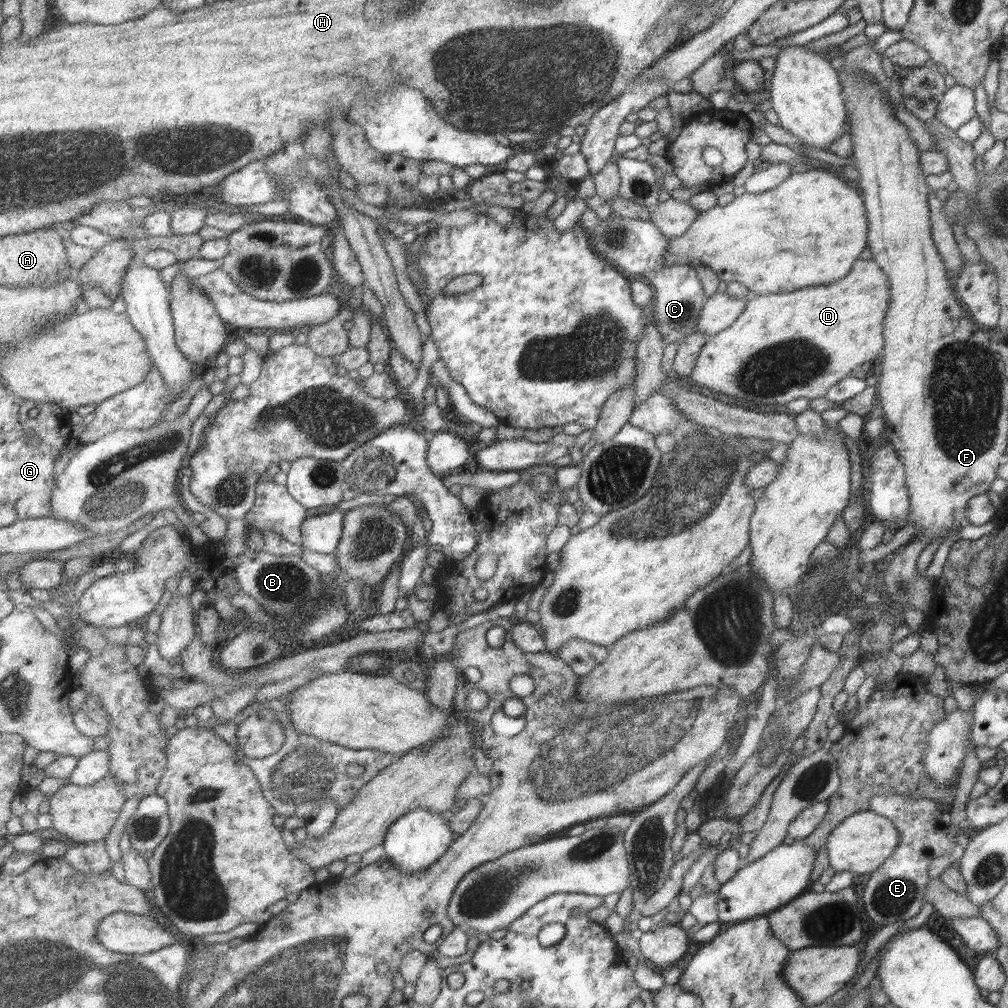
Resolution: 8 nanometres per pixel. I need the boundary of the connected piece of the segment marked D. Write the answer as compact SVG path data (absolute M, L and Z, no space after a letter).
M873 259L871 260L855 260L853 268L849 270L849 274L833 284L825 284L825 286L815 286L815 288L801 288L795 292L787 292L787 294L765 294L751 295L741 314L727 327L709 336L703 347L700 349L696 358L694 368L688 375L693 384L703 386L709 390L713 390L721 394L727 394L734 398L743 398L743 402L747 401L751 404L774 404L784 405L786 402L795 398L806 398L808 401L813 398L824 396L827 389L839 382L843 377L847 376L853 368L859 367L863 362L873 362L875 358L882 353L884 346L883 338L883 317L887 312L889 305L889 282L883 271Z

